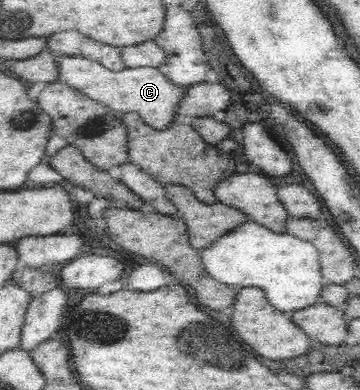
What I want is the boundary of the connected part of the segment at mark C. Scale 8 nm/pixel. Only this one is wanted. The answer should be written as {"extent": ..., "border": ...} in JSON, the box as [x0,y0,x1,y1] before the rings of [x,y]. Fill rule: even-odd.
{"extent":[58,56,189,130],"border":[[[58,56],[62,68],[59,81],[67,82],[73,87],[97,101],[101,101],[120,113],[136,112],[147,121],[149,126],[157,130],[167,130],[175,124],[183,98],[187,98],[189,87],[175,83],[167,77],[160,68],[145,66],[144,68],[126,68],[126,70],[113,71],[103,67],[99,62],[87,59]]]}

